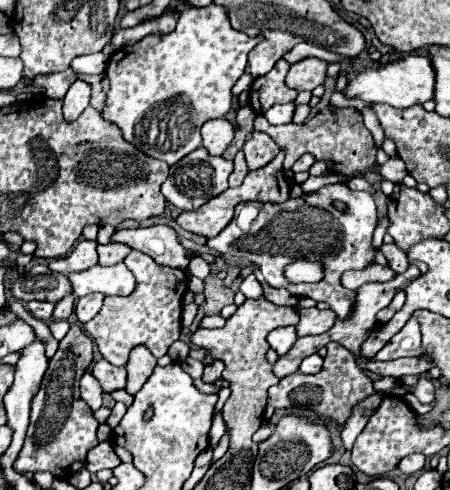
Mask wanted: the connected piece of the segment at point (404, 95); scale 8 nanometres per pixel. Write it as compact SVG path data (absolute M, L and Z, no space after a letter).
M407 54L401 60L387 62L379 68L369 68L359 72L345 88L345 98L361 98L365 102L379 102L379 104L391 104L395 108L407 108L415 104L423 104L433 98L433 66L429 64L427 56Z

